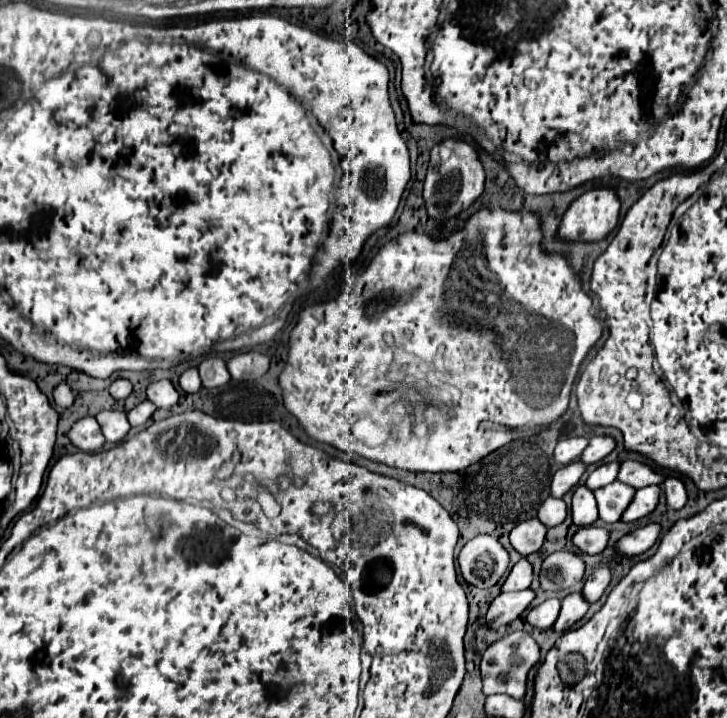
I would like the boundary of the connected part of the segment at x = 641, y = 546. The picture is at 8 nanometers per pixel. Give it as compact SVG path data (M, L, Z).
M648 524L642 526L630 534L626 534L620 542L618 542L618 550L626 556L636 556L642 554L646 550L650 550L654 546L654 542L660 536L660 524Z

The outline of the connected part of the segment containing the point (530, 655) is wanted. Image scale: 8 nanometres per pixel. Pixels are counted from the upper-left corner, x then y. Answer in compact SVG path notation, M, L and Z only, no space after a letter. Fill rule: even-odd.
M512 632L506 634L504 638L500 638L498 642L494 642L492 646L486 648L484 656L482 656L482 680L484 680L484 694L508 694L516 700L524 698L526 694L526 678L530 668L538 662L540 658L540 648L534 642L534 638L526 632Z

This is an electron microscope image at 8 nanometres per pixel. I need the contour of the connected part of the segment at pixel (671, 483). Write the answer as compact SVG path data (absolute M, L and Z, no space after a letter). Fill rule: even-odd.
M668 476L668 478L664 480L662 488L664 488L666 502L668 502L670 508L680 510L680 508L686 504L688 494L686 494L686 486L684 486L684 482L682 482L680 478L676 478L676 476Z

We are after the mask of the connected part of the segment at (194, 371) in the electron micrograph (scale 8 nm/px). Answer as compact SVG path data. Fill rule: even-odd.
M188 368L180 374L180 388L186 392L198 392L200 390L200 376L198 376L198 368Z

